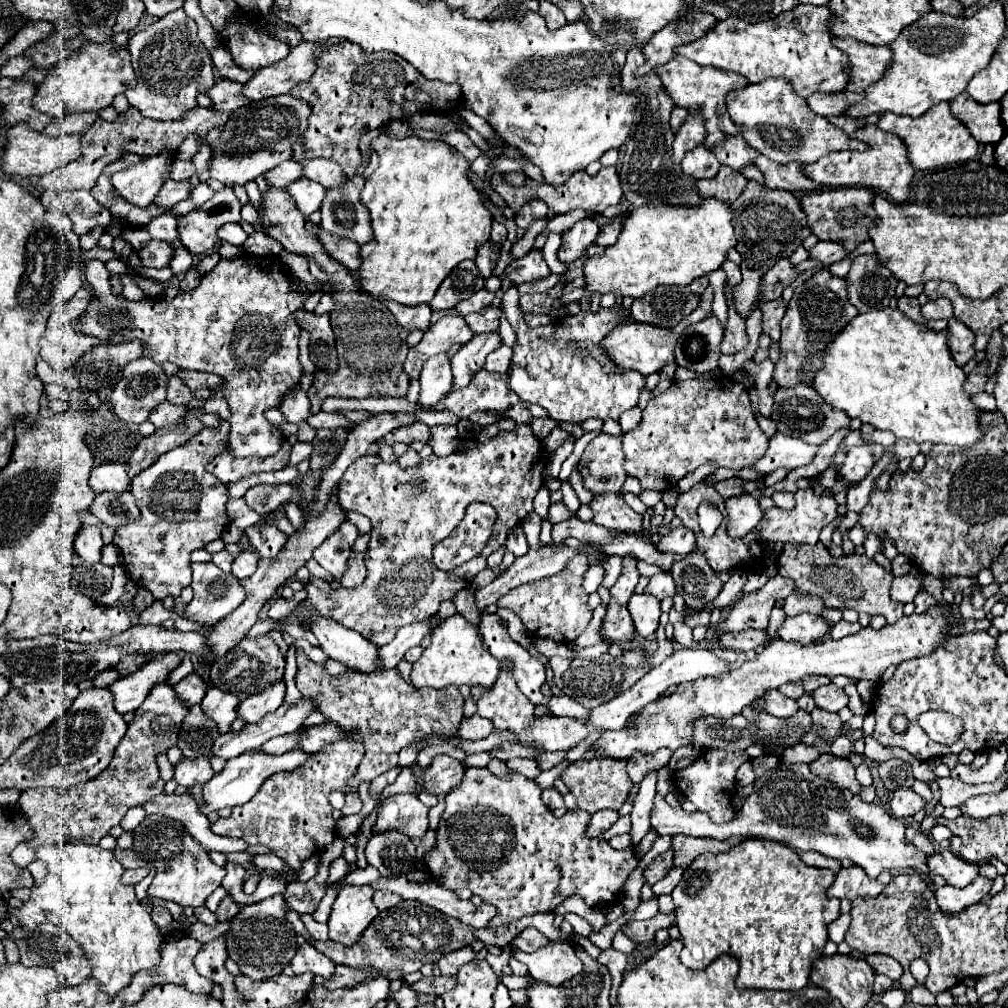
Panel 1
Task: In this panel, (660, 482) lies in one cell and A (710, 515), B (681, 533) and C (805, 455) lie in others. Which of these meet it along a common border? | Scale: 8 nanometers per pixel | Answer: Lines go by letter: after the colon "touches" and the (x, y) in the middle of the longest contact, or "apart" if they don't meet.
A: apart
B: apart
C: touches (763, 454)

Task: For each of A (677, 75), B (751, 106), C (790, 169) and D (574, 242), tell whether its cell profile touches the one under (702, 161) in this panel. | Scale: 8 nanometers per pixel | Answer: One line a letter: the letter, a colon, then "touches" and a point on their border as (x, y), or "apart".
A: touches (706, 148)
B: apart
C: apart
D: apart

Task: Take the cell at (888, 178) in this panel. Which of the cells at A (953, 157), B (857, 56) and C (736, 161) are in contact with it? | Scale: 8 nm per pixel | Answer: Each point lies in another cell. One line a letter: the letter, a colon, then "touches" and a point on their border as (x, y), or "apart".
A: touches (904, 144)
B: apart
C: apart

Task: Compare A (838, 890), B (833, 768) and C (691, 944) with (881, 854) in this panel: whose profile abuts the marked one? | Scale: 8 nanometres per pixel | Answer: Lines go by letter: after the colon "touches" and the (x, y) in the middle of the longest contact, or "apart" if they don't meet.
A: touches (868, 875)
B: touches (837, 786)
C: touches (772, 840)

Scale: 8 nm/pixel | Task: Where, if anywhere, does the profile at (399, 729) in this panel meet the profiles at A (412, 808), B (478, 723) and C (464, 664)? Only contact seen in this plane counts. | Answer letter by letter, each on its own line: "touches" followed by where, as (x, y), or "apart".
A: apart
B: touches (459, 725)
C: touches (435, 688)

